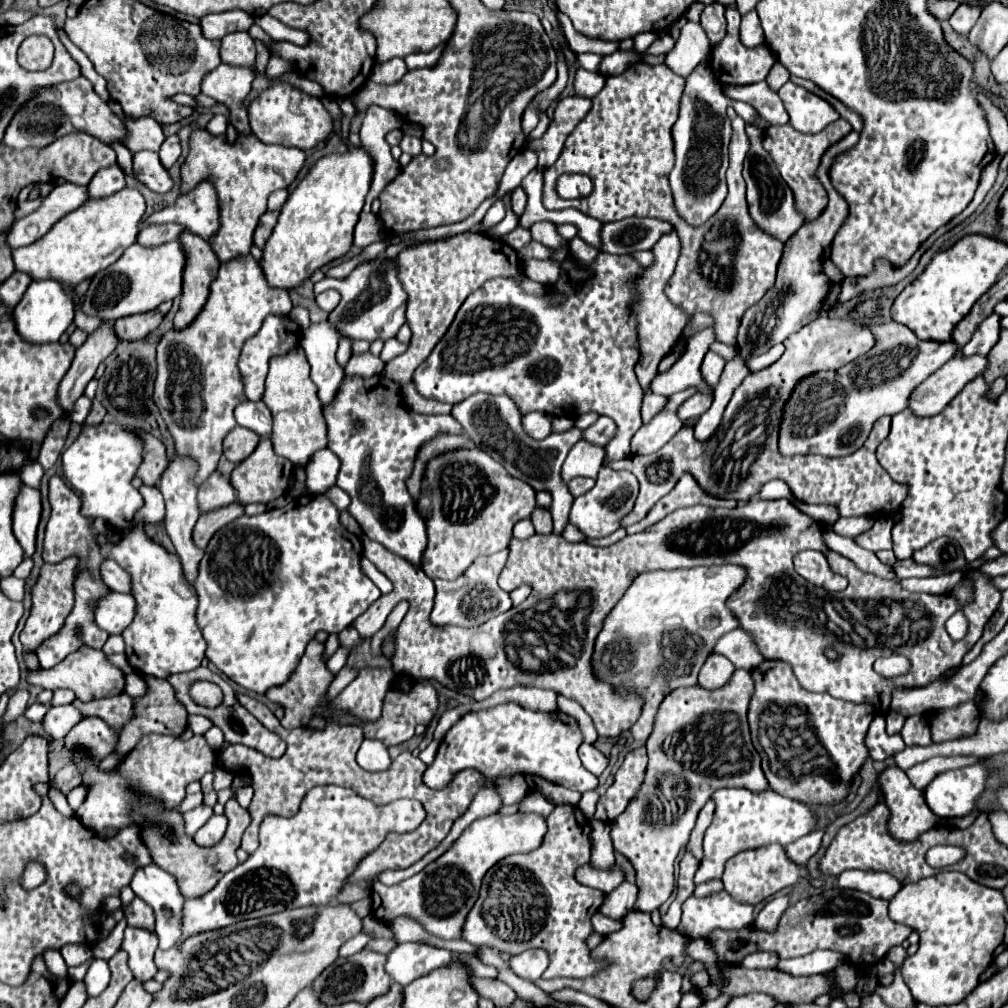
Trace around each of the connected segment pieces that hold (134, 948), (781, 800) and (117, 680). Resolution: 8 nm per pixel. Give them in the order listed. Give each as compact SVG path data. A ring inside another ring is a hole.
M138 928L124 930L122 950L126 950L126 954L128 954L128 968L132 970L136 980L144 982L156 974L156 966L152 962L156 948L158 948L156 934L150 934L150 932L138 930Z
M720 788L714 792L712 800L716 810L714 820L704 834L704 858L694 876L696 884L710 878L720 878L726 860L742 850L760 848L774 842L790 844L816 828L816 818L806 804L788 800L788 796L782 796L772 788L762 792L752 792L748 788Z
M82 646L80 650L72 652L70 656L66 656L60 664L56 664L54 668L46 670L28 670L26 676L28 684L36 684L48 690L56 690L56 688L70 688L78 700L82 702L90 702L90 700L100 700L100 698L108 698L108 696L118 696L124 692L124 674L122 670L118 670L116 666L112 666L106 660L106 654L102 650L94 650L90 646Z

